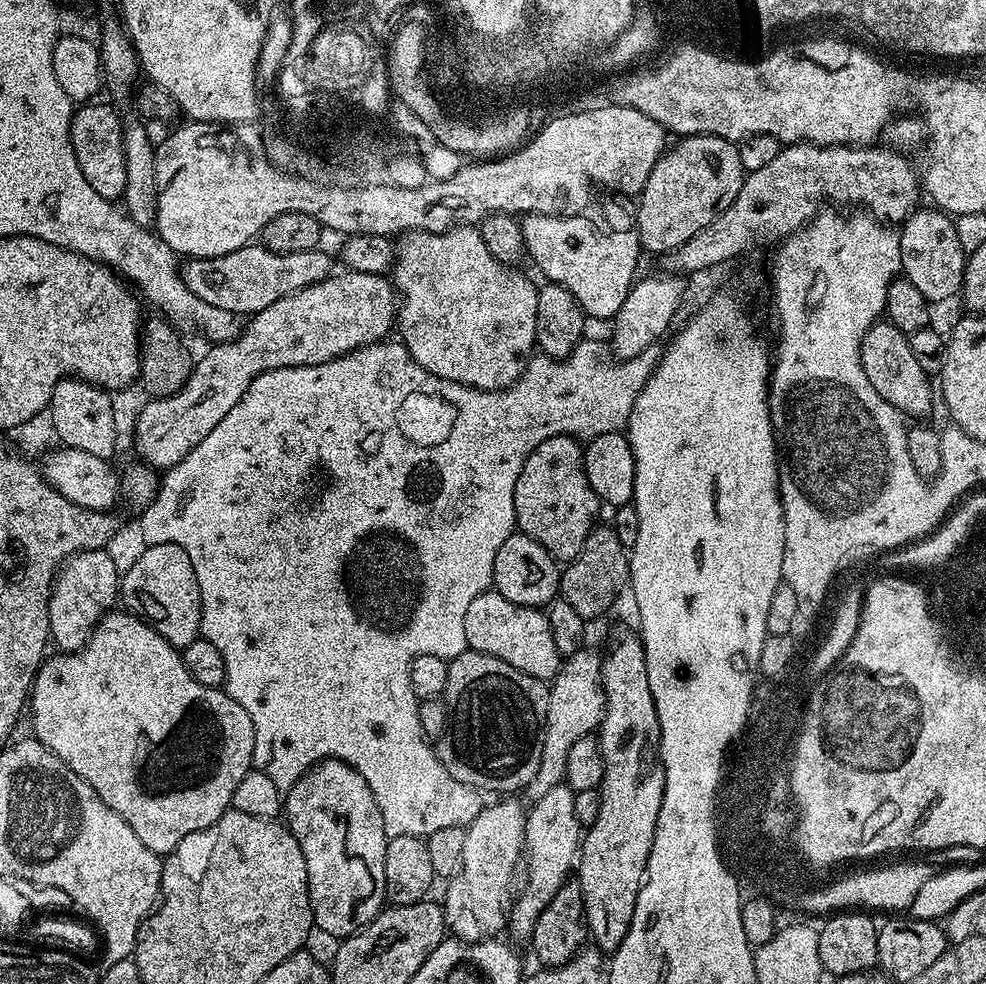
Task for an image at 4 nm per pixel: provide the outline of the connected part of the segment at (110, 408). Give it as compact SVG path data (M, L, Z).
M69 378L60 380L54 386L50 415L57 441L63 447L74 450L86 450L86 454L94 454L94 458L111 461L116 452L116 408L107 391L84 380Z

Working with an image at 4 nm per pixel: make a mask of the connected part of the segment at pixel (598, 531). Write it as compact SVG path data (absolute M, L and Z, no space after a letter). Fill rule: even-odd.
M611 526L593 528L578 555L563 565L559 595L585 622L592 622L604 612L610 611L612 604L619 598L620 591L629 587L629 559L629 549L618 542L618 534L614 534Z

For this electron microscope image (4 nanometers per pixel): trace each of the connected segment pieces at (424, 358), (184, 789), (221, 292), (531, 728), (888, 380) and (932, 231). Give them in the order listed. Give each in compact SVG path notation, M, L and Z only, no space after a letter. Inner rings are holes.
M457 226L448 232L406 232L399 237L398 247L396 249L396 262L392 266L390 279L402 301L402 307L398 312L398 332L400 328L399 339L404 348L430 374L438 378L446 378L450 382L465 384L471 388L481 388L489 392L499 388L508 388L518 379L528 361L534 355L536 348L536 319L538 318L538 288L532 285L520 270L509 270L505 264L498 262L490 250L486 250L486 242L482 242L479 231L472 226Z
M110 610L100 619L96 631L80 651L49 655L40 665L30 697L32 728L36 731L33 732L35 739L47 746L58 758L62 758L62 762L66 762L66 766L70 766L74 774L81 776L96 791L98 798L102 798L102 802L106 802L106 806L110 806L110 810L121 816L126 826L130 826L130 830L134 830L134 834L142 838L145 846L150 846L150 850L163 858L176 849L178 842L182 842L186 834L194 834L194 830L206 830L232 807L234 789L238 782L242 782L242 778L253 771L254 722L250 722L250 714L246 714L246 710L242 710L242 706L238 706L238 702L234 702L234 698L230 698L223 687L211 688L199 684L190 670L186 670L183 655L170 642L166 642L162 634L158 634L147 622L131 612L116 611Z
M253 242L218 258L185 259L182 275L186 286L190 286L190 290L194 290L198 298L202 298L202 302L244 318L266 310L266 306L278 302L278 298L286 298L333 275L332 260L322 251L278 253Z
M466 651L458 654L455 658L448 661L448 673L446 674L446 686L444 687L443 701L448 710L448 727L446 729L446 741L448 744L437 743L435 745L436 756L446 766L446 770L458 782L468 785L469 788L475 788L481 793L500 792L496 794L516 794L516 791L527 789L530 778L538 774L538 762L542 762L542 742L544 741L544 730L546 728L546 714L548 713L548 689L549 685L543 680L535 680L494 658L490 654L481 652Z
M877 322L870 325L866 334L860 338L860 364L866 370L866 378L870 378L870 386L890 402L905 417L924 418L924 415L932 408L932 392L934 396L934 384L928 373L918 366L918 361L914 358L914 350L910 350L908 336L902 330L898 330L892 324L887 322Z
M917 207L916 211L903 221L899 229L902 246L903 279L914 282L919 292L929 302L948 300L964 287L964 266L966 253L958 242L956 221L949 213L935 207Z

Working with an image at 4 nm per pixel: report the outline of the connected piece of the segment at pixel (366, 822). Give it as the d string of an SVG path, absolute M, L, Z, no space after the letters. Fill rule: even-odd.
M321 760L292 788L287 789L282 800L282 812L289 830L302 846L308 875L308 901L312 907L315 927L335 938L353 936L385 907L386 897L386 846L390 837L384 833L382 814L366 778L341 760Z

